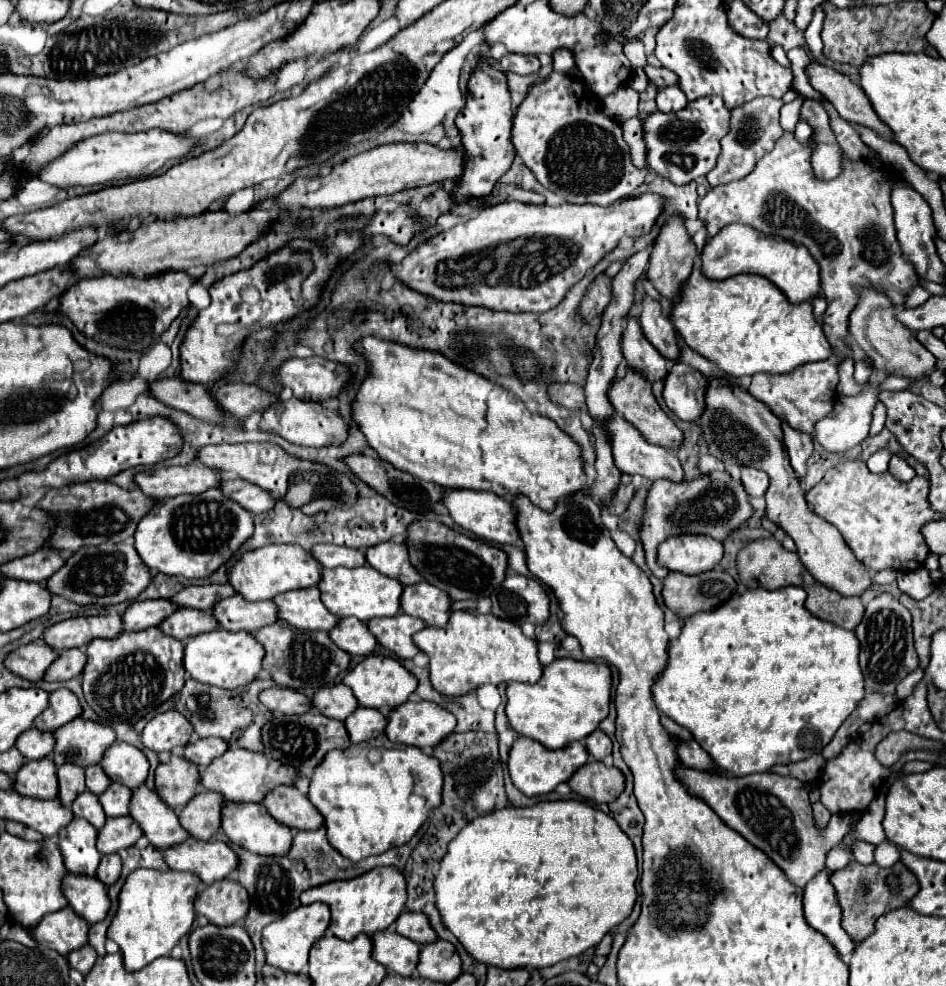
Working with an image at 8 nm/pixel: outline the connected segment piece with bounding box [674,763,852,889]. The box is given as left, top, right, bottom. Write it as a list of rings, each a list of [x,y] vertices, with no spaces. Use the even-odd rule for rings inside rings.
[[[682,763],[676,765],[674,775],[688,791],[692,791],[694,797],[700,797],[704,803],[708,803],[728,827],[738,831],[754,847],[762,849],[800,889],[804,889],[806,883],[826,867],[824,861],[828,851],[836,847],[850,829],[850,813],[832,814],[828,825],[818,829],[806,785],[794,777],[780,777],[774,773],[720,777],[684,767]]]

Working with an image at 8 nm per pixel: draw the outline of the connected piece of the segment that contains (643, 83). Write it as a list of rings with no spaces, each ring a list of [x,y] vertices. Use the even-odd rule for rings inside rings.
[[[636,69],[636,71],[634,71],[634,77],[630,79],[630,85],[632,85],[638,93],[642,93],[642,91],[648,87],[648,83],[650,83],[650,79],[648,79],[648,75],[644,73],[644,69]]]

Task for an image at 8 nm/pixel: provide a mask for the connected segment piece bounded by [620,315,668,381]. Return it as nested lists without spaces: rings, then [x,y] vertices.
[[[630,315],[626,319],[626,329],[624,329],[620,345],[622,345],[624,359],[630,363],[630,367],[640,371],[648,381],[666,377],[666,373],[668,373],[666,359],[648,343],[648,339],[644,337],[642,327],[634,315]]]

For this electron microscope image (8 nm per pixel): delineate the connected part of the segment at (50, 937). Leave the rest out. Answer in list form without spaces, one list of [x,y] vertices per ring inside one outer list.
[[[70,907],[46,915],[36,927],[30,929],[30,937],[48,949],[68,955],[88,943],[88,923],[76,917]]]

